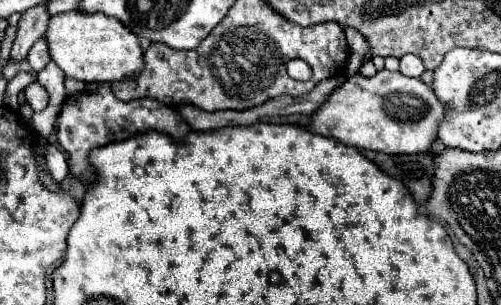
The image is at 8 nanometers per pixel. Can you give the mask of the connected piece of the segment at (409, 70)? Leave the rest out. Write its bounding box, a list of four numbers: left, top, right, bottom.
[401,55,425,77]

